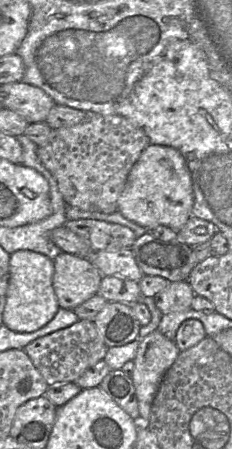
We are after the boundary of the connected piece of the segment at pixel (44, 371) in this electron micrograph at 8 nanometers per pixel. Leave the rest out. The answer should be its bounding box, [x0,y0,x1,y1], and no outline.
[23,319,107,386]

